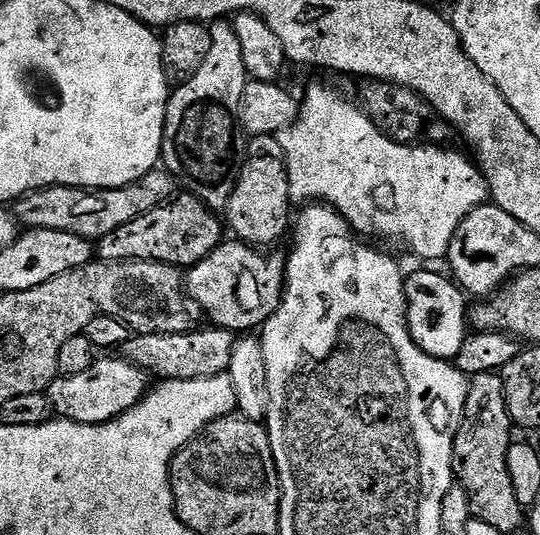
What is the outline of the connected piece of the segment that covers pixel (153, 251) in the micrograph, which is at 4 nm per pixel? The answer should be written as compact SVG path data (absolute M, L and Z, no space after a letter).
M177 194L167 203L148 208L115 233L106 233L106 237L98 240L99 258L106 263L115 259L156 259L187 269L206 258L222 242L222 219L216 215L219 214L196 196Z

